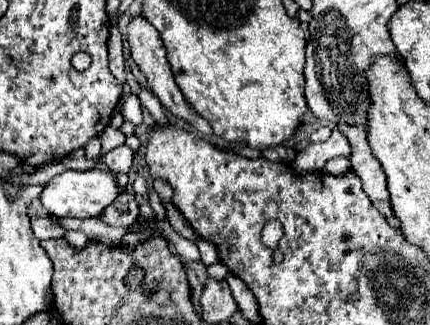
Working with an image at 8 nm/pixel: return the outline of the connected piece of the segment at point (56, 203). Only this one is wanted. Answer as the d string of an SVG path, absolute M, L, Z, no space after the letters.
M90 169L90 171L64 171L62 175L56 175L46 189L40 195L42 207L56 215L56 217L76 217L76 219L88 219L88 217L98 217L114 199L118 197L120 187L110 171L100 171L100 169Z

